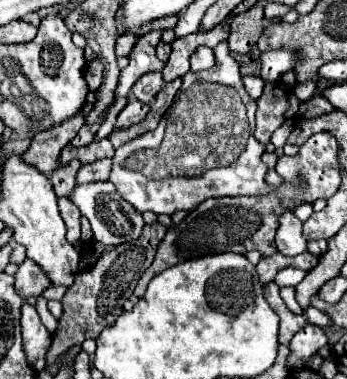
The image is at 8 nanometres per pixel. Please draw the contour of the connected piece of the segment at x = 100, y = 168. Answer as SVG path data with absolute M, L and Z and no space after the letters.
M103 158L91 164L83 164L81 170L77 172L77 182L99 182L99 180L109 180L111 172L111 160Z

